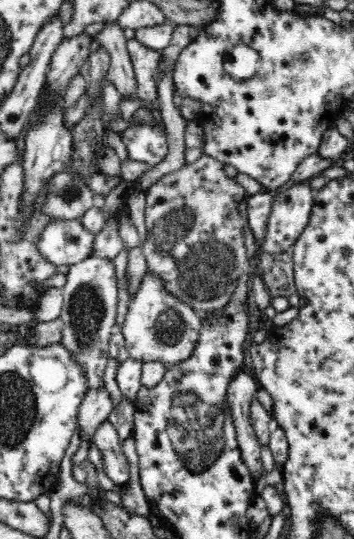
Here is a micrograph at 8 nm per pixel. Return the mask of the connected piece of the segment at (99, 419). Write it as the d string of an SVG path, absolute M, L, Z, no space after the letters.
M105 387L86 393L77 413L76 425L80 430L78 433L80 434L80 445L78 451L73 455L74 464L80 464L80 461L89 459L96 428L108 419L108 415L112 411L112 401Z

